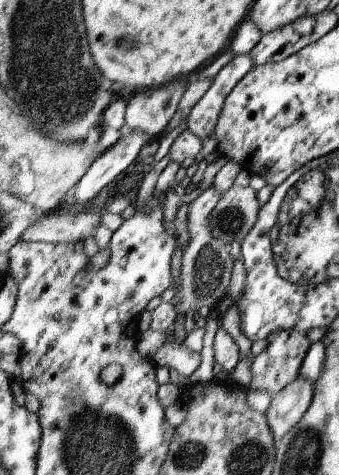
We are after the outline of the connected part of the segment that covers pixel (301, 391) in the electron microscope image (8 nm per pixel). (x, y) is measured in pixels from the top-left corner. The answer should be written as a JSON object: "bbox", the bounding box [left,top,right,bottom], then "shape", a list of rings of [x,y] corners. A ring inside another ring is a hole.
{"bbox":[265,377,314,444],"shape":[[[300,377],[282,388],[265,412],[269,428],[276,444],[291,430],[307,412],[314,393],[313,385]]]}

